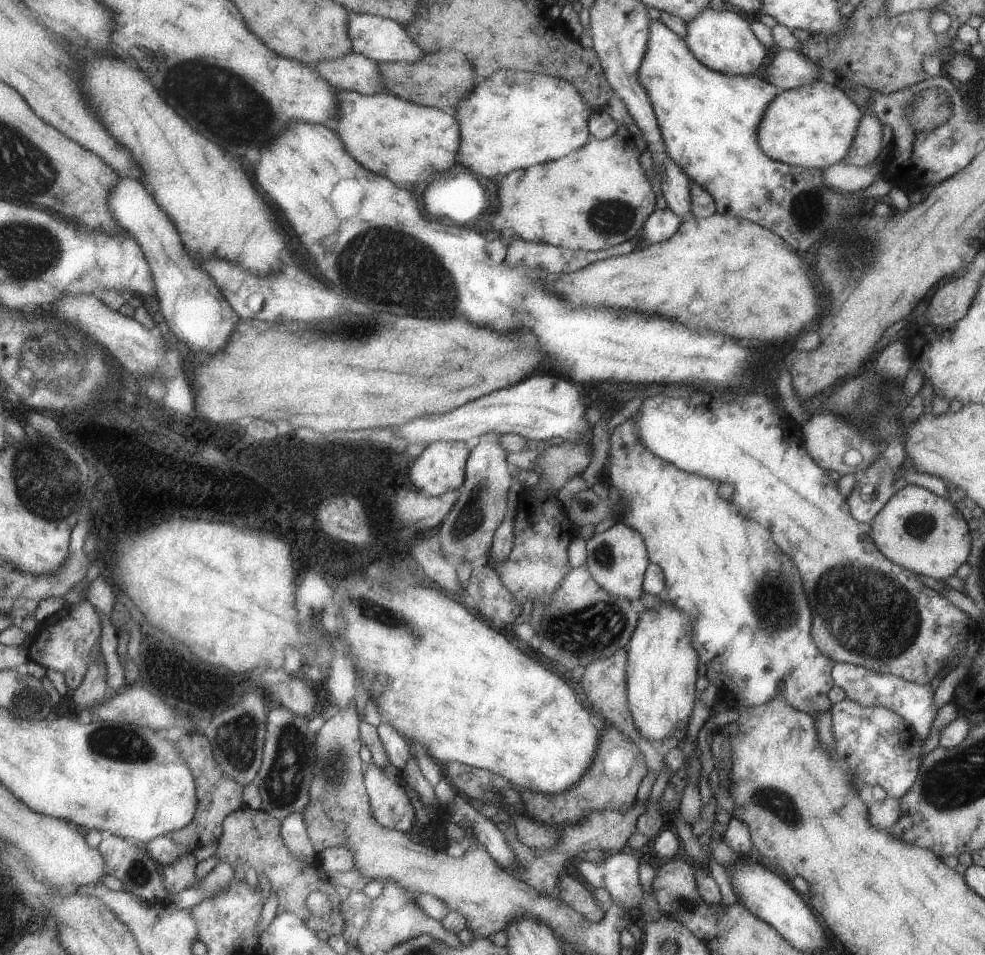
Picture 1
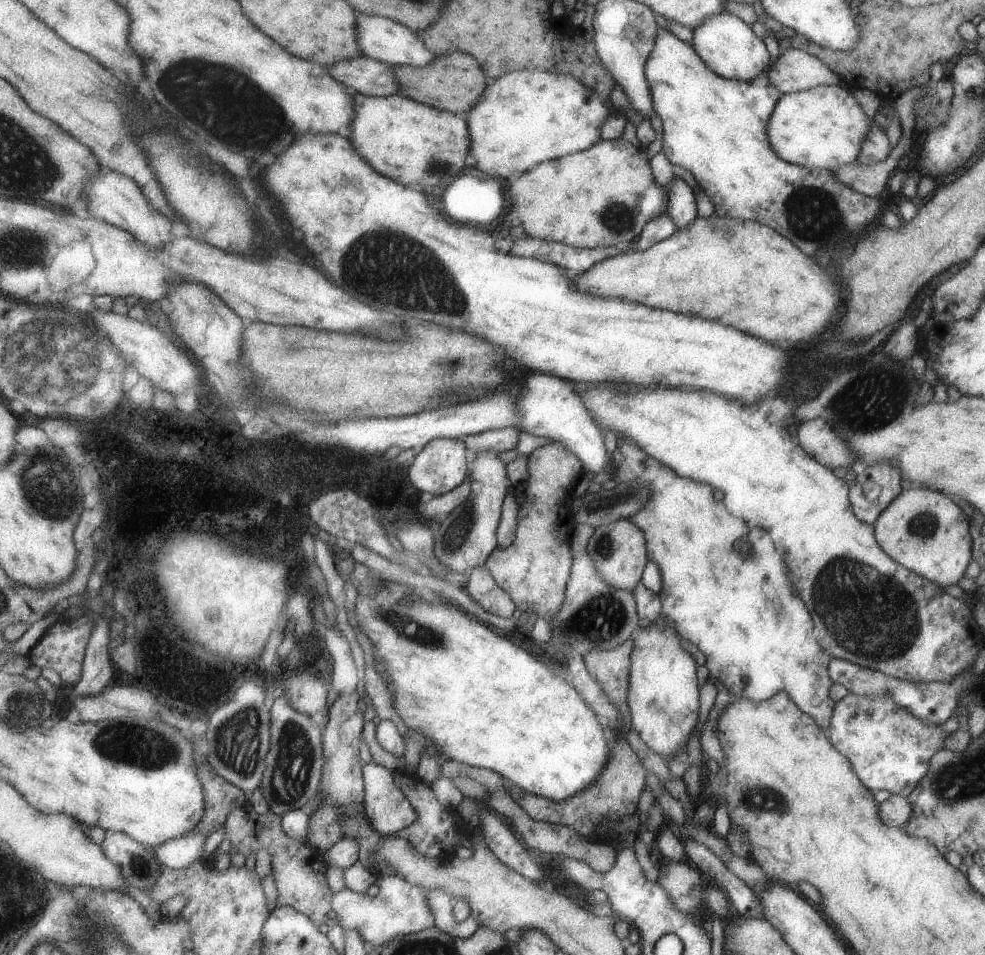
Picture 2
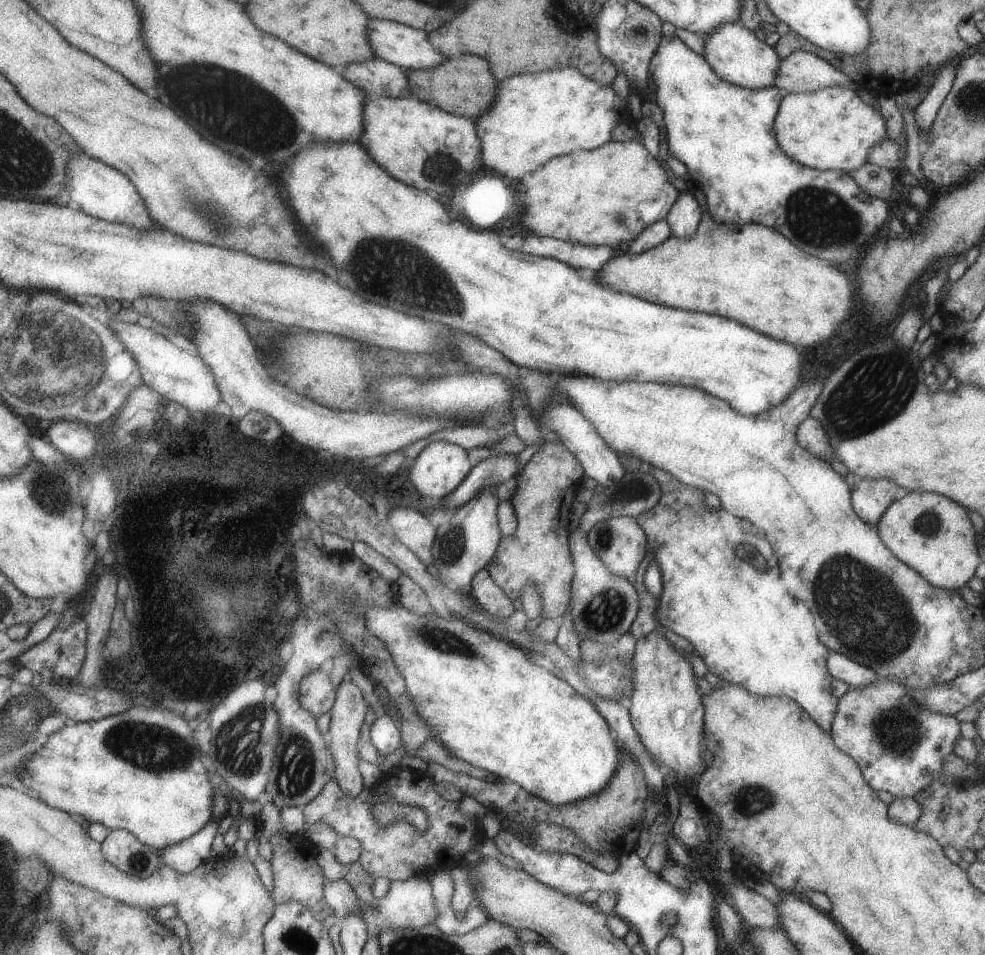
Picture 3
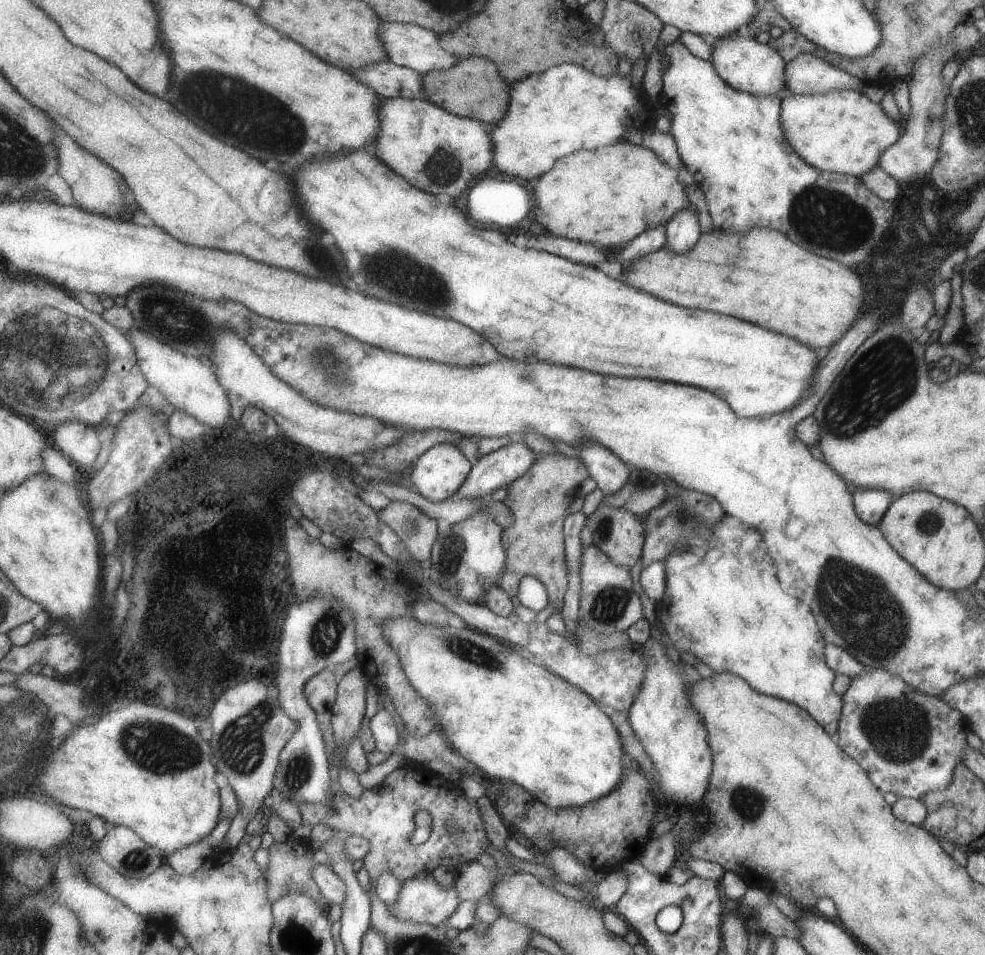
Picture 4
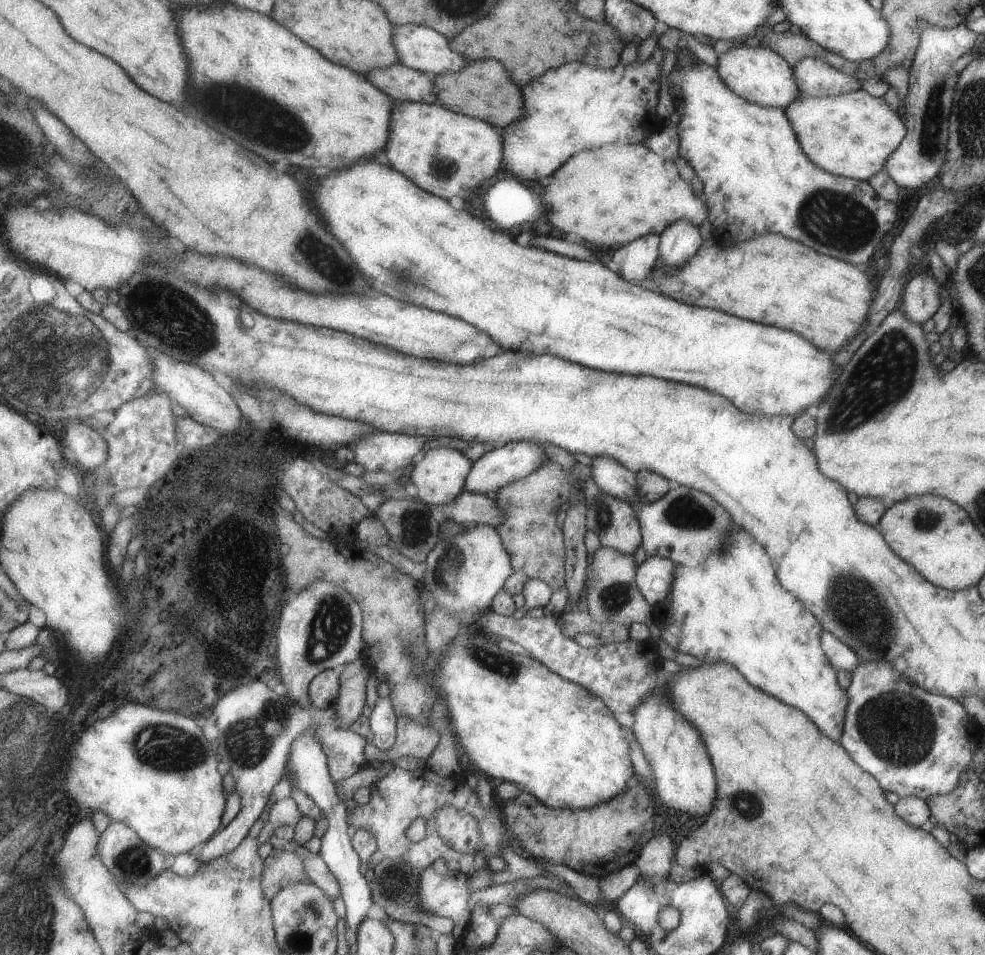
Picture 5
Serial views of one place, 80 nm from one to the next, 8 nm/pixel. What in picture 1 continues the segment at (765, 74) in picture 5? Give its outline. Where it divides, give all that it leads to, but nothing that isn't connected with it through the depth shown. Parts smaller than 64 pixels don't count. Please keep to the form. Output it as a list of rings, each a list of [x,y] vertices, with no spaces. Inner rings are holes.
[[[730,7],[722,11],[704,8],[685,25],[683,42],[703,66],[715,72],[735,76],[753,75],[767,60],[768,50],[751,32],[750,21]]]

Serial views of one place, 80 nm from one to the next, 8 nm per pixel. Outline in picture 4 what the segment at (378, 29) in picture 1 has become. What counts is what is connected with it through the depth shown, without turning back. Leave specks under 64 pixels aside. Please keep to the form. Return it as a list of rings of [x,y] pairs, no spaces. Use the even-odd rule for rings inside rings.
[[[383,21],[380,26],[380,38],[383,41],[388,60],[402,67],[407,67],[422,75],[428,72],[447,70],[458,61],[454,54],[447,52],[435,31],[412,25]]]

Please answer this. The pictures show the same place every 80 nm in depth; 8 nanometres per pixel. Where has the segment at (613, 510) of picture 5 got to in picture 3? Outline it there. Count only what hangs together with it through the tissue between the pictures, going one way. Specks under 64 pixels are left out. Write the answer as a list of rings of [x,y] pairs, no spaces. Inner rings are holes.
[[[610,517],[595,523],[586,534],[586,541],[599,560],[607,566],[612,575],[631,580],[641,560],[646,557],[646,536],[633,517]]]

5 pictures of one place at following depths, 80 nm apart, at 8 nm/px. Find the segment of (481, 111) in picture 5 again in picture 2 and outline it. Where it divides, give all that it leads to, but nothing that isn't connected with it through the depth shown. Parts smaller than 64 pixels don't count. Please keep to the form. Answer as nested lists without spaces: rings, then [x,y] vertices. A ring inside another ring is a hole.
[[[452,52],[435,57],[428,65],[422,67],[392,65],[392,69],[400,86],[400,94],[460,116],[465,116],[477,101],[480,102],[483,91],[491,81],[479,60],[465,52]]]

